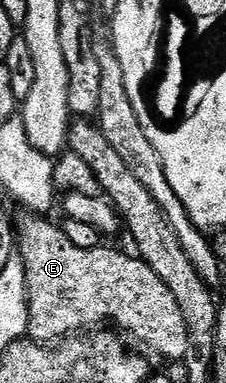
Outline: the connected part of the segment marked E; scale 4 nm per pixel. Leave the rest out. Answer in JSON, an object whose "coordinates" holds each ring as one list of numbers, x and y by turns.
{"coordinates":[[27,213,24,216,17,223,17,255,27,277,27,307,31,310,29,335,34,342,51,345,100,325,114,325,120,332,128,331,137,342,144,343,161,358,183,360,189,349,189,329,181,313,181,305,177,305,177,297,173,297,169,285,165,285,165,281,161,281,161,277,149,269,144,259,114,251,106,245,77,249,77,245,65,237,58,222,50,223,47,217,39,213]]}

